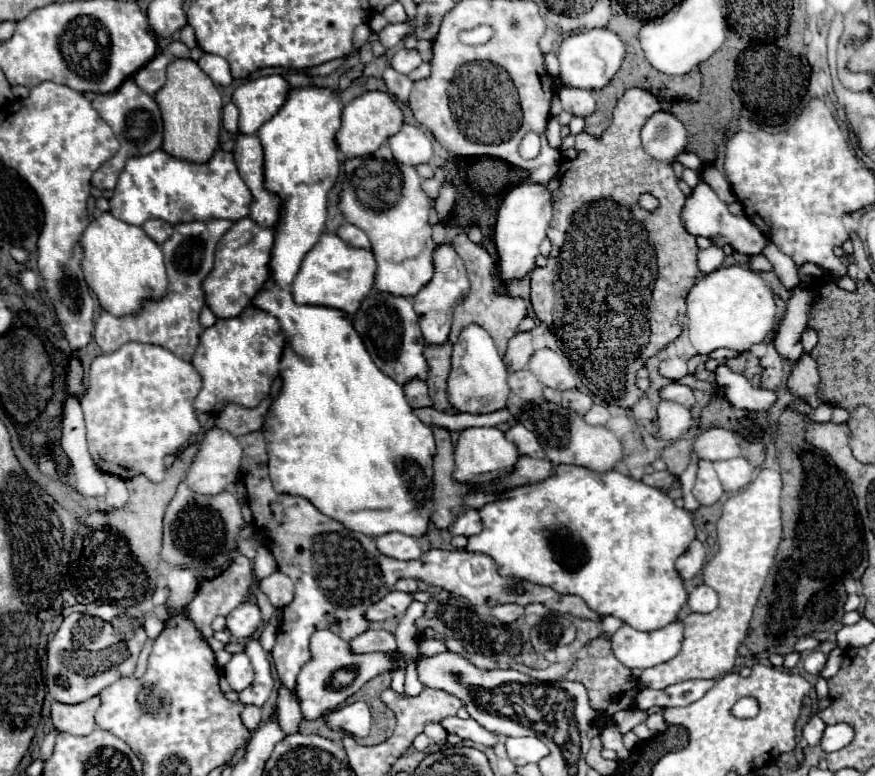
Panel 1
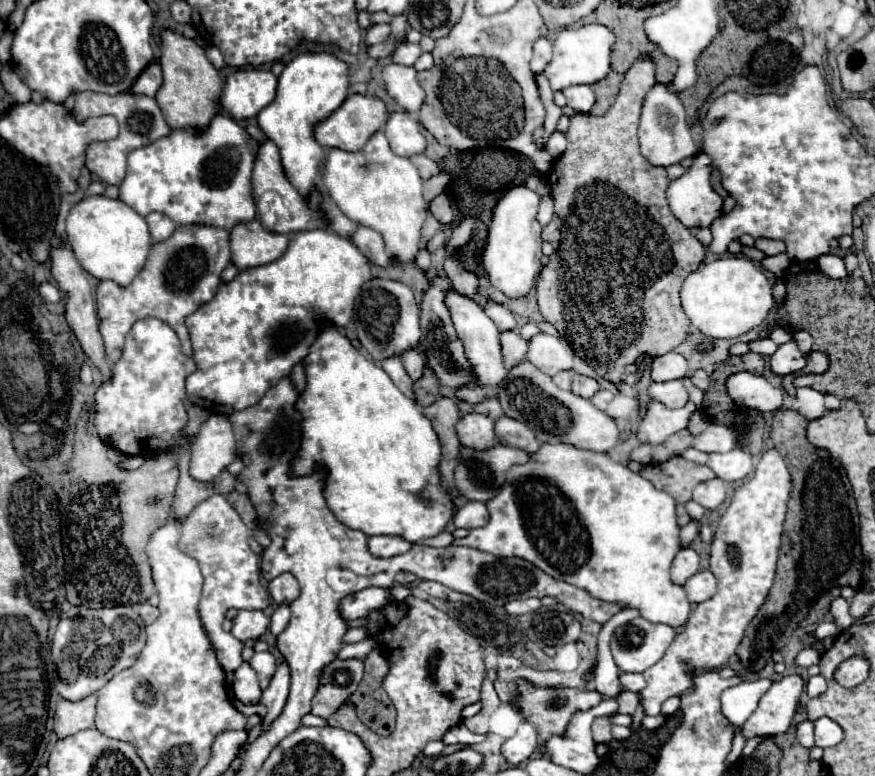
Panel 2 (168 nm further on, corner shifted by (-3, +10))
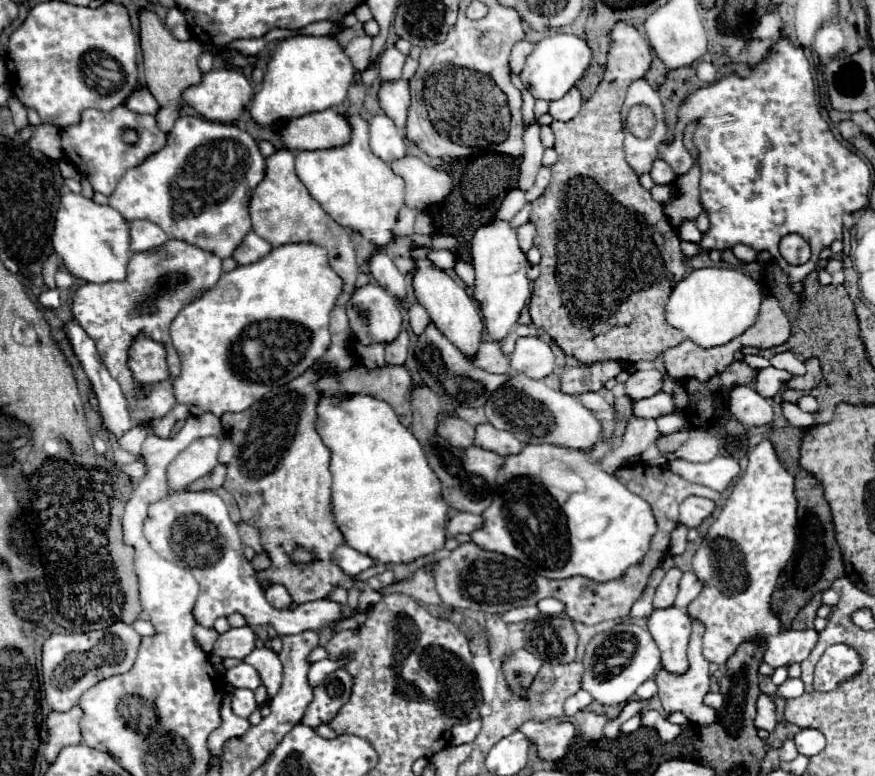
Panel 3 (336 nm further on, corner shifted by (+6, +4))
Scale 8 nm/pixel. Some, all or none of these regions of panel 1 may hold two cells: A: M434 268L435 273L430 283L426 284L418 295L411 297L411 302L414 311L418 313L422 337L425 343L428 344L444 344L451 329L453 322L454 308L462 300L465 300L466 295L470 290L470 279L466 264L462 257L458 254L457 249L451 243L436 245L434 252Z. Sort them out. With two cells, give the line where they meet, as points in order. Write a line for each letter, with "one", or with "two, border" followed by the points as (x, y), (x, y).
A: one

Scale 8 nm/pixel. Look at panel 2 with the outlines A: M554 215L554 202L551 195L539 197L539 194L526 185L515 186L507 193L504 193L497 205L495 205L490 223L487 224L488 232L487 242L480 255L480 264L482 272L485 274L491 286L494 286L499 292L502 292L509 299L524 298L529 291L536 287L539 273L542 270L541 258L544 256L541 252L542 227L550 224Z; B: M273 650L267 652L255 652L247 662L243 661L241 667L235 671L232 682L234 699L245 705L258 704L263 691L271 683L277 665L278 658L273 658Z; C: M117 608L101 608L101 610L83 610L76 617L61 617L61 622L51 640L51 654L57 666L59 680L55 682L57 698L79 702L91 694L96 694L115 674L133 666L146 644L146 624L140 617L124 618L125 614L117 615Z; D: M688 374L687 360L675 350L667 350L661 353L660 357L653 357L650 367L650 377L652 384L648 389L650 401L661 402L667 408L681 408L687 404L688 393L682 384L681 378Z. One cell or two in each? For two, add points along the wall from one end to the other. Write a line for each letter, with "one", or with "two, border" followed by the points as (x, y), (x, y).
A: two, border (541, 197), (535, 217), (542, 226)
B: two, border (248, 662), (248, 665), (257, 676), (258, 685), (262, 691)
C: one
D: two, border (680, 379), (676, 378), (669, 381), (652, 383)

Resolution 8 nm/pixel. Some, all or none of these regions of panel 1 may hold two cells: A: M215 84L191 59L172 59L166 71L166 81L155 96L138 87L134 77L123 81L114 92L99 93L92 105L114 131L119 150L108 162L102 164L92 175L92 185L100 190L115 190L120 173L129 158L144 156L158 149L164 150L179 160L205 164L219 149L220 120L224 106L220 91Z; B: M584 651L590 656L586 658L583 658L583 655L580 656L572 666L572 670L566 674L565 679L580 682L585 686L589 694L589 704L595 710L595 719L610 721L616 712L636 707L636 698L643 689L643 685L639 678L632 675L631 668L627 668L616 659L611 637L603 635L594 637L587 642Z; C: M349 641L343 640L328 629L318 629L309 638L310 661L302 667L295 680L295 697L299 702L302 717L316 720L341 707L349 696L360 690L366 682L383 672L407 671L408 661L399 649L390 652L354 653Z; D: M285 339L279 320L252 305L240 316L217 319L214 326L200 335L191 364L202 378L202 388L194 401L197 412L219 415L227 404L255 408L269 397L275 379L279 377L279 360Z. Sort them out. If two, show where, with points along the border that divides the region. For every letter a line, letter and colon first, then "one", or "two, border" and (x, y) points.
A: two, border (154, 96), (153, 98), (159, 107), (162, 121), (161, 148)
B: one
C: one
D: one

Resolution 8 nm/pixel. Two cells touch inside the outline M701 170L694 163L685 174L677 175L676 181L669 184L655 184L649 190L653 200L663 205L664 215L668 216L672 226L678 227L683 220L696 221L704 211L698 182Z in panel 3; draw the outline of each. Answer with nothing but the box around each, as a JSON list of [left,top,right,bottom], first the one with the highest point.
[[663,163,704,227],[649,181,678,205]]

